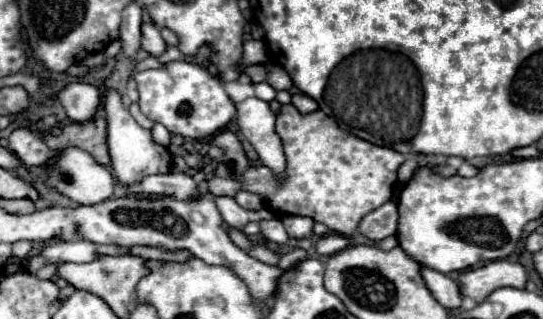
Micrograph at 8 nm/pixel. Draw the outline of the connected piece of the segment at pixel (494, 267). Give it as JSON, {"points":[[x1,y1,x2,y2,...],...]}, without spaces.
{"points":[[499,259,477,269,469,269,459,277,459,283,463,295,471,297,475,303,481,303,499,287,523,289,527,283,527,273,521,263]]}

